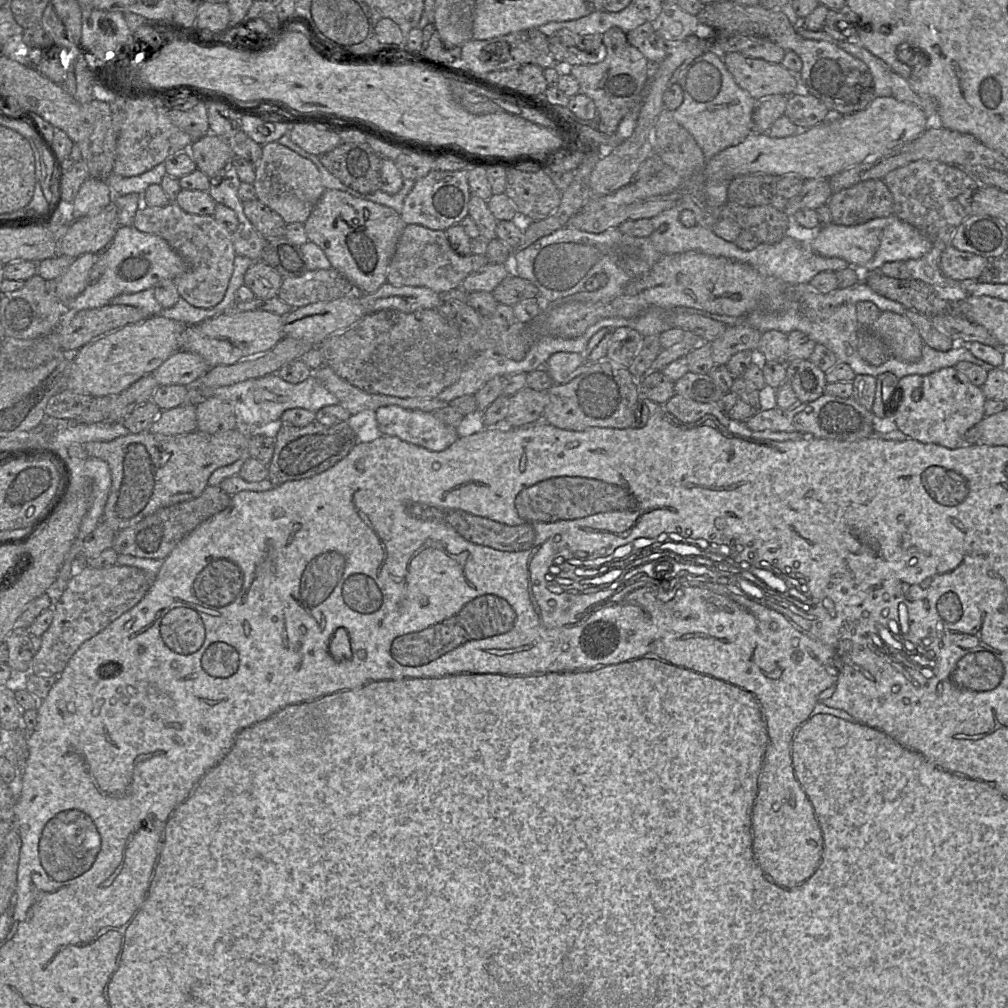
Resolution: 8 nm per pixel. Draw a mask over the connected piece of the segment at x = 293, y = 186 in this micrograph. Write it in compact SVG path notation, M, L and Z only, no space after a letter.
M278 142L262 145L261 158L255 165L253 185L256 198L280 215L286 224L304 224L325 191L313 162Z

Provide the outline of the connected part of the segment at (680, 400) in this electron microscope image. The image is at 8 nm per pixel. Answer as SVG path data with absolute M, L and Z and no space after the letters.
M674 394L663 405L664 409L684 423L693 423L702 417L710 416L728 427L731 419L724 413L720 403L701 403L682 395Z

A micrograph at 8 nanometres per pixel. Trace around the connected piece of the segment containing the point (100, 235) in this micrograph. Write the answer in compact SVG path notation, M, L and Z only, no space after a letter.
M112 202L96 214L73 220L60 240L60 254L77 258L85 253L103 252L119 228L118 212Z

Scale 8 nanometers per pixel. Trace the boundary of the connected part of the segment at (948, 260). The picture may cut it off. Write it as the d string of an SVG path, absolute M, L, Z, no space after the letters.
M948 244L940 257L942 273L953 280L978 280L989 263L987 258L965 251L957 250Z

